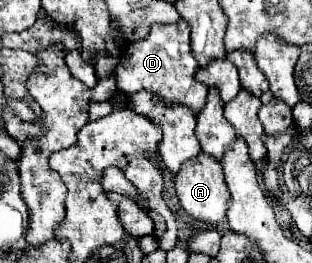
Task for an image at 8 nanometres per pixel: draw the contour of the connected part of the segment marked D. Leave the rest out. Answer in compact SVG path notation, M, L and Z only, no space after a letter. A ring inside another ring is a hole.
M182 18L176 24L154 24L144 40L130 44L116 66L116 82L122 92L132 94L148 90L158 94L166 104L184 104L190 110L200 112L206 104L208 88L194 78L196 68L198 64L190 48L188 22Z

